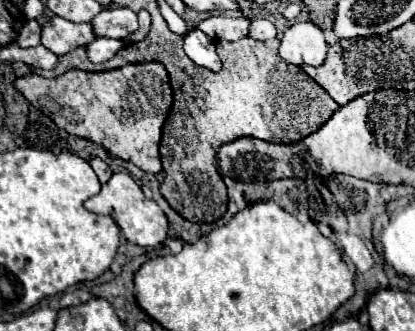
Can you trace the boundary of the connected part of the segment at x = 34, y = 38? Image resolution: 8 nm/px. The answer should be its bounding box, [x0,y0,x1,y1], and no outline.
[16,21,40,47]

